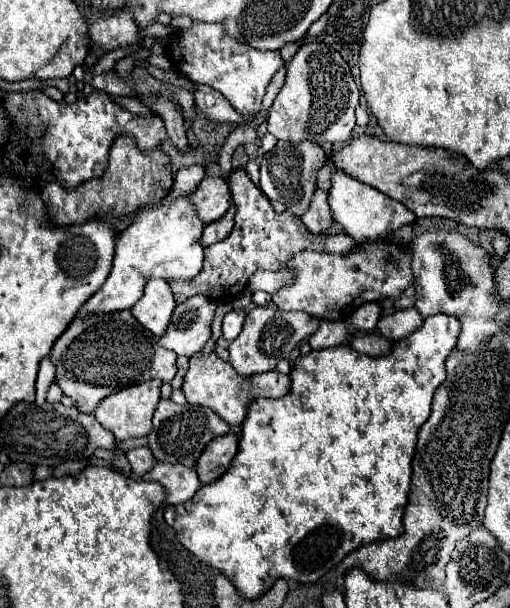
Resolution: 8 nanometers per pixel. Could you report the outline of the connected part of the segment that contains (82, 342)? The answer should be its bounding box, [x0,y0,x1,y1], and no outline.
[49,309,177,413]

